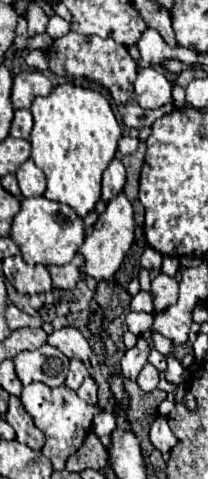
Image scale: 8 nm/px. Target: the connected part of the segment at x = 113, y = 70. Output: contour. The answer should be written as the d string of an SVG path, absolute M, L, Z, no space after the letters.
M69 31L65 37L57 39L57 65L49 65L49 69L51 69L51 73L55 73L59 77L87 79L91 83L105 87L109 91L109 95L113 97L117 111L121 113L121 119L127 127L135 127L135 129L151 127L155 119L159 119L161 115L170 113L174 109L173 105L165 105L158 110L139 107L139 103L135 99L135 91L133 91L133 83L137 79L137 63L131 59L127 47L115 43L113 39L101 39L95 35L87 37L87 35L77 35L77 33Z

